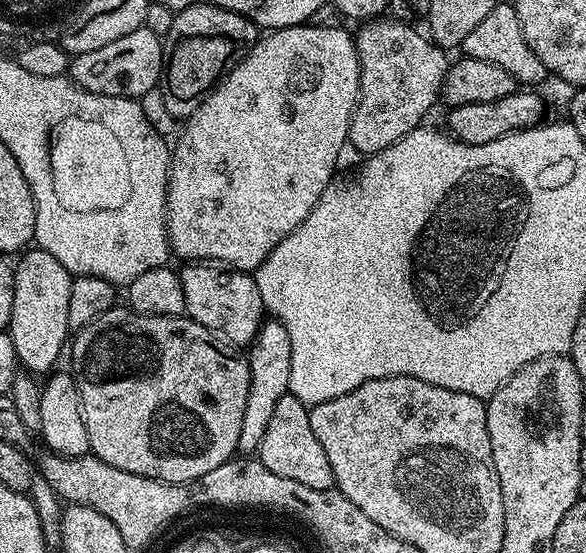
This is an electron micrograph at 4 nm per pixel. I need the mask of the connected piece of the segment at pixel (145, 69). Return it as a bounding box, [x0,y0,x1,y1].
[68,26,164,100]

